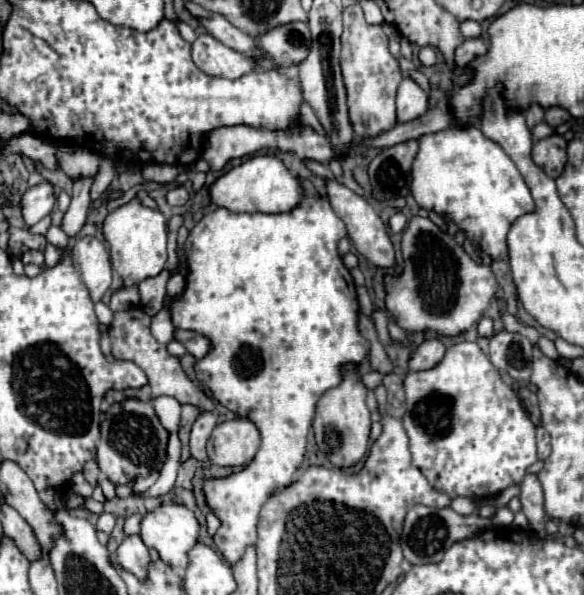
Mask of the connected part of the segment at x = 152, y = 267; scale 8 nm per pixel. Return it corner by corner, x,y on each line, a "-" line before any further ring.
133,200
117,210
113,210
103,222
105,240
111,248
111,264
123,278
123,290
113,292
111,310
125,310
137,302
135,286
147,278
155,278
165,270
167,262
167,220
161,212
145,208
139,200

